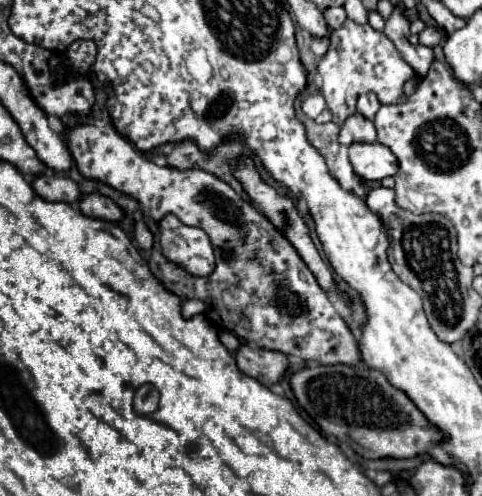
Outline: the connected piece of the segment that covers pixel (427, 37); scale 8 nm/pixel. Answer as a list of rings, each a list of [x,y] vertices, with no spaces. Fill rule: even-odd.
[[[427,26],[421,34],[419,34],[419,44],[423,46],[431,46],[435,48],[441,40],[443,40],[443,28],[437,28],[437,26]]]

